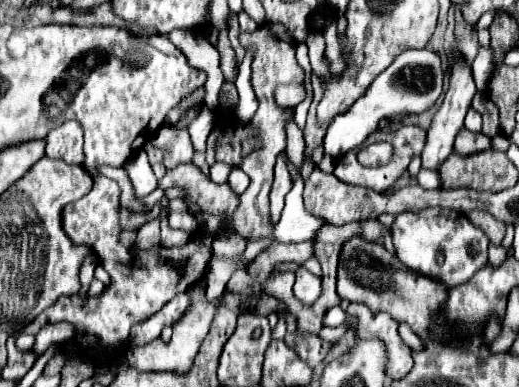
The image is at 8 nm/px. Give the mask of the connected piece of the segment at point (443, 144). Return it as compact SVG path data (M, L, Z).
M456 49L456 61L454 61L454 71L452 71L452 77L450 77L450 87L446 91L446 97L444 97L444 103L440 105L438 113L434 115L432 119L432 125L430 129L426 131L426 145L422 149L422 167L424 169L430 169L430 171L438 171L438 165L442 165L442 161L446 161L446 155L452 153L452 145L454 145L454 137L456 133L462 129L464 125L464 117L470 109L470 103L472 103L472 97L476 95L476 85L474 85L474 79L472 79L472 71L466 63L462 63L458 59L458 49Z

